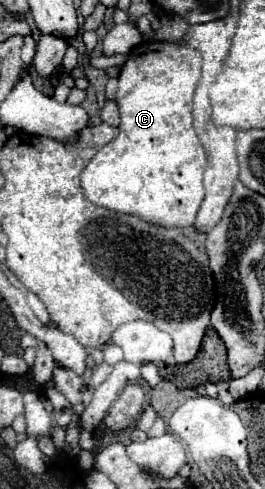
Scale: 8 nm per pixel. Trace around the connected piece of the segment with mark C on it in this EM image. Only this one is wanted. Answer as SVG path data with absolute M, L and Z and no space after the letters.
M144 42L128 54L118 78L120 134L96 152L82 172L86 198L114 212L136 214L160 226L192 226L204 200L204 148L192 126L192 98L202 56L172 42Z

